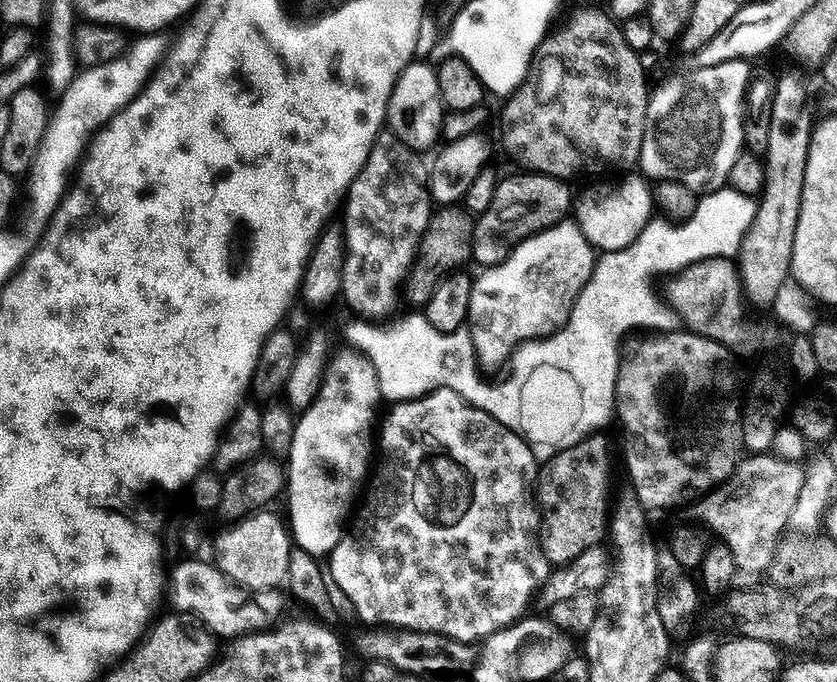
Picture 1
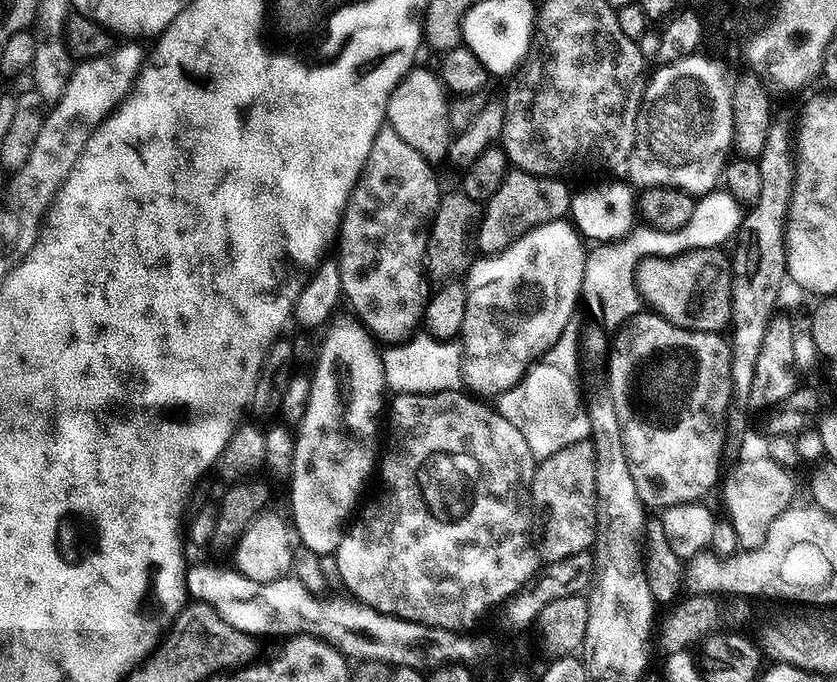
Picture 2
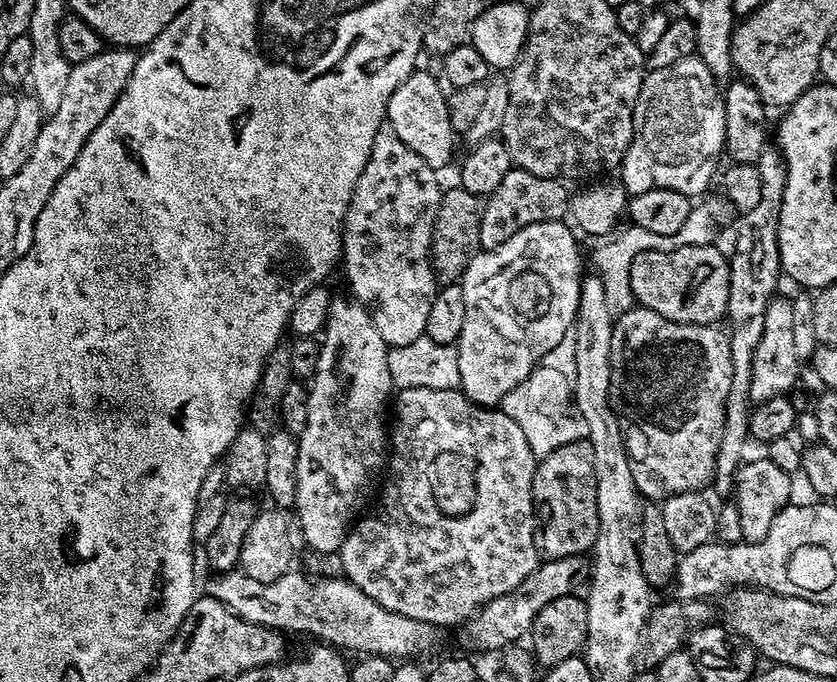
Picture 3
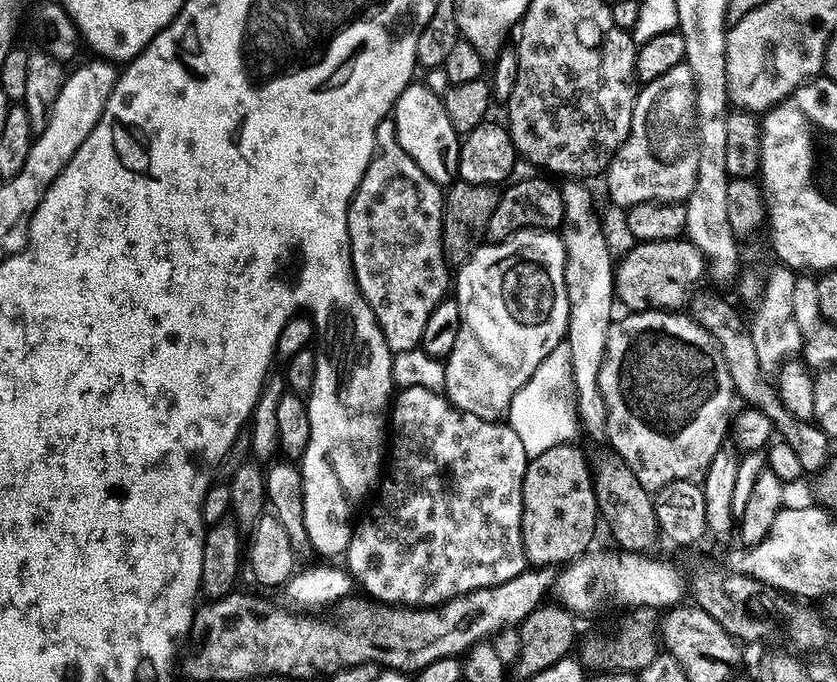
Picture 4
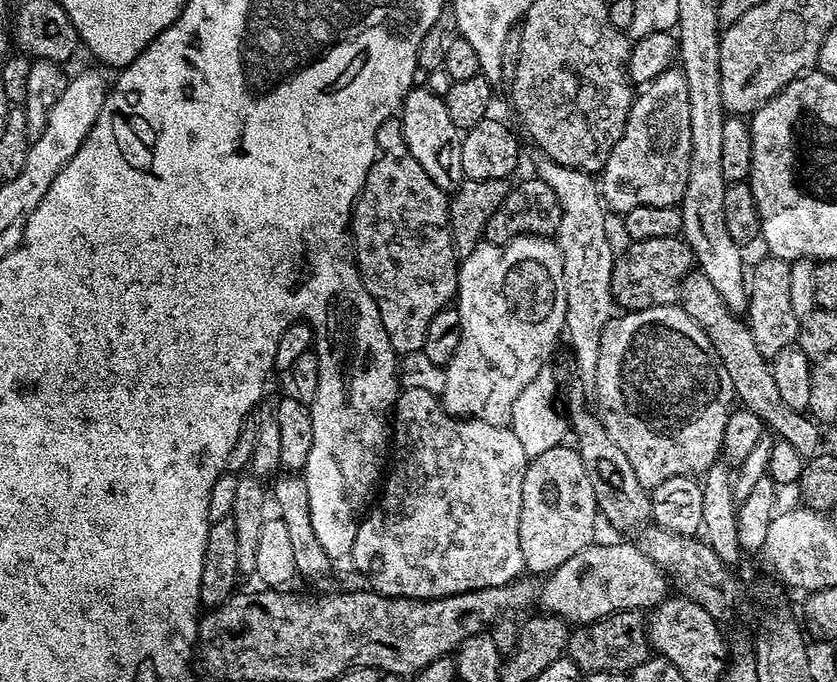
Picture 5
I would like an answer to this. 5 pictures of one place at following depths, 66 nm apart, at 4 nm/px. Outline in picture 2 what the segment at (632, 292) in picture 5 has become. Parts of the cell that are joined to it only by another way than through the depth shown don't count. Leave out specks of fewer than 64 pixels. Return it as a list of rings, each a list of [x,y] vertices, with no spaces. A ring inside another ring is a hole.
[[[714,247],[694,249],[668,259],[646,257],[636,268],[636,286],[643,303],[680,328],[723,333],[732,322],[732,261],[722,252]]]

